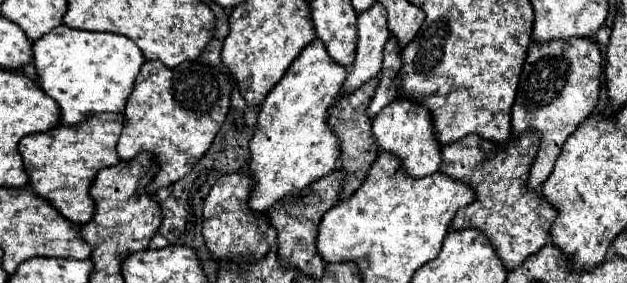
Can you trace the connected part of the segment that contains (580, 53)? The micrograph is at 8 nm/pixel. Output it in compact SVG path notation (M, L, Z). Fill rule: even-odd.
M570 39L570 41L550 41L550 43L532 43L522 75L520 75L520 85L516 93L516 101L512 107L512 137L518 139L526 131L536 131L540 135L540 147L538 155L530 167L530 177L528 177L528 191L538 191L538 187L548 179L548 175L554 169L554 163L562 151L564 141L578 129L582 121L586 121L596 107L598 93L600 93L600 77L598 71L602 73L602 57L598 51L598 45L592 39Z

